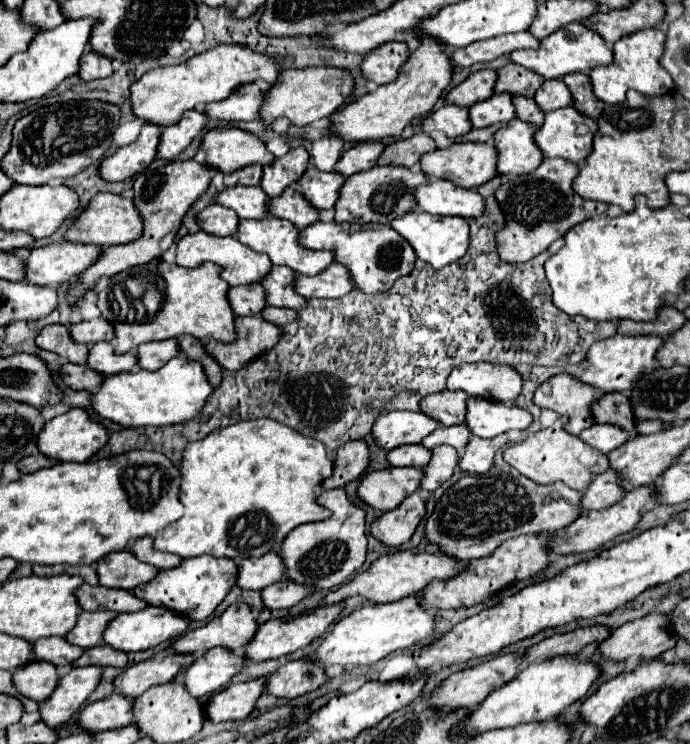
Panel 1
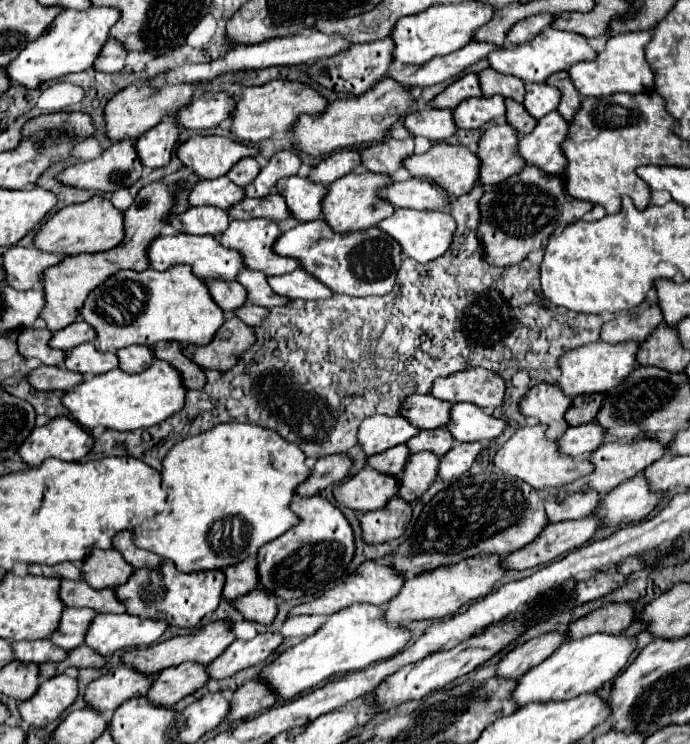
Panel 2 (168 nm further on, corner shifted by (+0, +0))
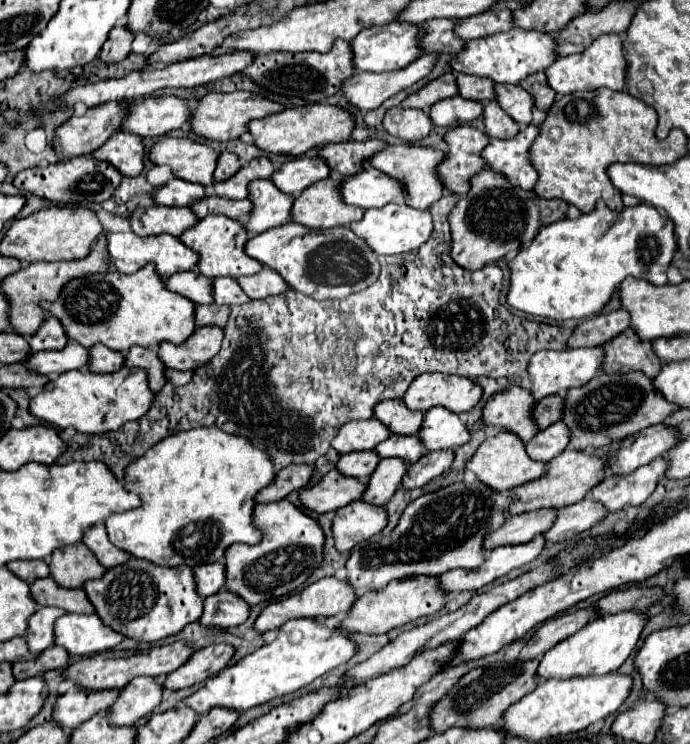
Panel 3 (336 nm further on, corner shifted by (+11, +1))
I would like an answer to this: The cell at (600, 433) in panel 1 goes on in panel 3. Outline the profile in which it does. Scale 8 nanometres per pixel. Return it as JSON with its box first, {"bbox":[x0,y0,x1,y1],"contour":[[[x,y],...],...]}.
{"bbox":[526,423,570,461],"contour":[[[554,423],[548,429],[540,431],[532,441],[526,443],[526,453],[532,455],[532,459],[536,461],[552,461],[556,455],[560,455],[566,445],[570,443],[570,435],[568,435],[568,427],[564,427],[564,423]]]}

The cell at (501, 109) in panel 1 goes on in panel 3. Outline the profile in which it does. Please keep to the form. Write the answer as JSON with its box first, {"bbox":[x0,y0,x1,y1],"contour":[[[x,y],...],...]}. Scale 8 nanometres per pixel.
{"bbox":[430,95,484,127],"contour":[[[456,95],[456,97],[434,103],[430,109],[430,119],[438,127],[456,127],[480,117],[482,109],[484,109],[482,103]]]}

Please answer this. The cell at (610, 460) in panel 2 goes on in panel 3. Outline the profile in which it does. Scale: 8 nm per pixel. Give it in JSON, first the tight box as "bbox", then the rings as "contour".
{"bbox":[510,451,606,513],"contour":[[[564,451],[556,459],[548,463],[548,471],[542,479],[530,481],[522,487],[516,487],[512,493],[518,495],[518,503],[510,507],[510,513],[524,513],[524,511],[534,511],[534,509],[562,509],[566,505],[578,503],[580,499],[586,497],[586,493],[596,487],[606,477],[604,471],[604,459],[598,455],[588,455],[584,451]]]}

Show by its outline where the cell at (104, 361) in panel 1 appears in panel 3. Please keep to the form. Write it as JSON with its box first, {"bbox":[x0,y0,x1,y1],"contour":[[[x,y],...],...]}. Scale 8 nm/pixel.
{"bbox":[26,341,90,375],"contour":[[[76,341],[68,343],[60,351],[32,353],[26,361],[26,365],[40,375],[60,375],[60,373],[72,371],[72,369],[86,369],[88,363],[90,363],[88,349],[80,347]]]}

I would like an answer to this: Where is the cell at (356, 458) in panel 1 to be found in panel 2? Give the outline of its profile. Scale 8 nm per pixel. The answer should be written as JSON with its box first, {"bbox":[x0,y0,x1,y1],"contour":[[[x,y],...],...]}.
{"bbox":[295,456,351,496],"contour":[[[325,456],[317,458],[315,466],[311,468],[311,474],[305,482],[301,482],[295,488],[295,494],[299,496],[315,496],[321,490],[325,490],[331,484],[339,484],[351,468],[349,456]]]}

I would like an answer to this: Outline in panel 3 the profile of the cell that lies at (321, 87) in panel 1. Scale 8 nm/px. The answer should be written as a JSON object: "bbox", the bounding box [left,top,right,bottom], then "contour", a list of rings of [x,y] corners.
{"bbox":[192,91,284,141],"contour":[[[234,91],[234,93],[208,93],[206,97],[200,99],[198,107],[194,109],[194,115],[192,115],[192,129],[194,133],[206,137],[206,139],[212,139],[212,141],[230,141],[230,139],[236,139],[240,135],[244,135],[248,131],[248,123],[254,121],[254,119],[262,119],[266,115],[272,115],[272,113],[278,113],[280,109],[284,109],[282,103],[274,103],[262,95],[256,95],[256,93],[250,93],[250,91]]]}

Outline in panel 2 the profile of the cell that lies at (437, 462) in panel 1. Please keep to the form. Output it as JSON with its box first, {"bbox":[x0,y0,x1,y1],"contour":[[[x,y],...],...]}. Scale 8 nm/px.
{"bbox":[399,452,439,502],"contour":[[[431,452],[411,454],[401,476],[399,476],[399,496],[405,502],[417,500],[437,478],[439,458]]]}

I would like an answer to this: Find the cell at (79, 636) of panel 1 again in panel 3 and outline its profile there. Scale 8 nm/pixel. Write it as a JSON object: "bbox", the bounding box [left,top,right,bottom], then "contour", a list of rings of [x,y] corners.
{"bbox":[26,607,68,653],"contour":[[[38,607],[38,611],[30,617],[26,641],[30,651],[42,653],[44,649],[54,645],[54,623],[60,619],[60,615],[66,615],[68,611],[60,611],[58,607]]]}

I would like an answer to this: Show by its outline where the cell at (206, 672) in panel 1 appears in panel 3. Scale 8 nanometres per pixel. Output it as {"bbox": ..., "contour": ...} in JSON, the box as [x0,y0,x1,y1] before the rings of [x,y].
{"bbox":[108,677,162,725],"contour":[[[136,677],[128,687],[120,691],[118,701],[108,709],[110,723],[112,725],[130,725],[138,723],[138,719],[152,713],[160,701],[162,701],[162,679],[148,679],[148,677]]]}

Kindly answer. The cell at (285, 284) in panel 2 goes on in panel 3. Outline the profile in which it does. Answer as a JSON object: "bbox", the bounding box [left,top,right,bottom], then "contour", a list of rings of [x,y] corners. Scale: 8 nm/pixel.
{"bbox":[240,267,292,299],"contour":[[[264,267],[264,271],[256,273],[256,275],[248,275],[248,277],[240,277],[240,287],[246,291],[248,297],[252,299],[266,299],[268,295],[280,295],[280,293],[288,293],[292,287],[288,287],[286,283],[282,283],[280,275],[276,275],[276,271]]]}

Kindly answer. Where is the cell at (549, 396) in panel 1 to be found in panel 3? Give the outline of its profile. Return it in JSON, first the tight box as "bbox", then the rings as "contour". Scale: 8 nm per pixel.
{"bbox":[484,387,536,441],"contour":[[[508,387],[506,391],[498,391],[484,407],[484,421],[488,425],[502,427],[506,431],[516,433],[522,441],[536,437],[536,423],[528,419],[528,407],[532,407],[536,399],[528,395],[524,387]]]}

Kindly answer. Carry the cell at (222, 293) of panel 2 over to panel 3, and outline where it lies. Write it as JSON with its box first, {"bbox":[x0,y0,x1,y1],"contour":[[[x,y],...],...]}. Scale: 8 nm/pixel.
{"bbox":[164,271,212,305],"contour":[[[198,271],[174,273],[164,279],[170,291],[178,291],[180,295],[192,299],[198,305],[212,303],[212,279],[204,279]]]}

